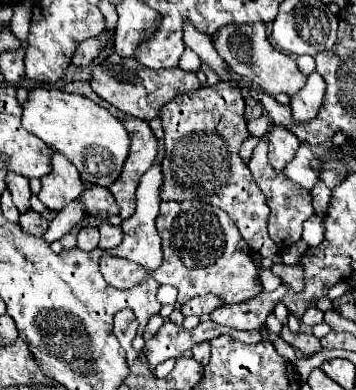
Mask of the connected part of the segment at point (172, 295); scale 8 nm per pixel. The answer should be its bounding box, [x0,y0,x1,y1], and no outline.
[157,285,177,305]

